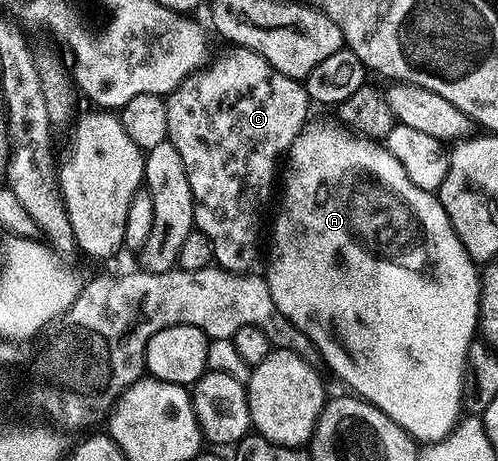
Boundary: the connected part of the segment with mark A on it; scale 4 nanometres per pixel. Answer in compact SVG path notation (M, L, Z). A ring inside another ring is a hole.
M306 127L295 138L295 142L288 150L287 164L289 160L289 169L284 169L283 180L285 176L285 193L281 196L281 204L285 208L281 208L277 212L277 217L273 220L273 245L269 248L269 269L263 272L267 286L271 290L271 298L275 298L275 306L283 315L288 318L291 323L303 334L307 334L307 338L315 349L318 357L325 359L325 364L346 384L350 393L356 394L360 399L366 400L367 403L373 404L379 410L383 410L383 414L387 414L387 418L391 418L406 432L407 435L413 437L414 440L422 445L435 444L447 438L447 434L451 434L451 430L456 428L463 416L463 397L465 394L465 359L467 358L467 350L471 346L471 342L478 335L479 321L481 318L481 277L480 271L473 272L475 261L469 257L467 250L463 246L463 242L459 242L459 234L455 234L455 230L451 226L451 222L447 218L447 210L443 210L441 201L437 199L434 193L427 190L419 190L419 186L415 186L415 182L411 182L411 178L407 178L407 170L403 170L403 166L399 166L395 156L391 154L384 146L384 143L378 142L373 138L358 136L344 130L342 127L337 128L312 128Z

